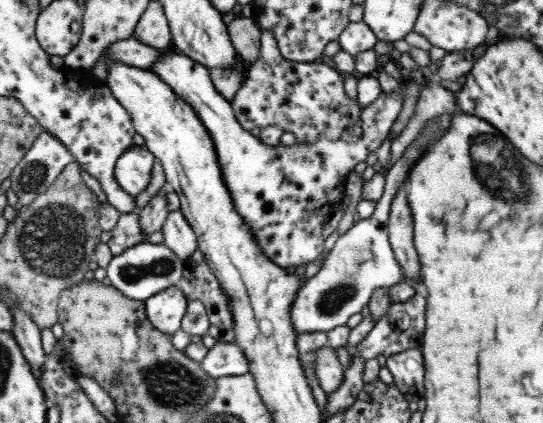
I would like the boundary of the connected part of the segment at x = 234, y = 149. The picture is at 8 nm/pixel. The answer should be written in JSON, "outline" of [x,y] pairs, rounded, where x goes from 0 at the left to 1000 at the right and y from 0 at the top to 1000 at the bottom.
{"outline":[[[317,123],[295,132],[276,158],[274,168],[285,173],[328,229],[333,229],[361,267],[372,296],[379,303],[400,366],[400,383],[409,418],[435,504],[446,513],[466,551],[481,596],[512,631],[527,634],[534,626],[562,626],[586,612],[593,596],[593,525],[600,522],[626,492],[628,473],[635,463],[632,444],[634,418],[657,390],[669,388],[678,362],[692,359],[703,333],[716,319],[722,291],[729,286],[740,253],[742,210],[720,220],[700,217],[696,229],[665,260],[661,270],[665,322],[656,336],[634,336],[624,324],[610,329],[591,324],[573,343],[565,338],[541,338],[534,345],[486,343],[481,329],[464,322],[460,312],[442,300],[433,284],[425,248],[396,210],[387,191],[385,165],[363,151],[348,135]]]}

